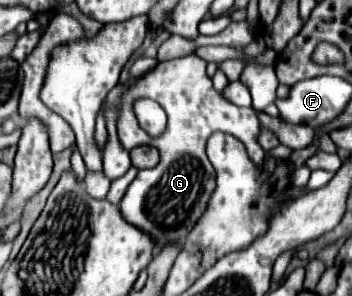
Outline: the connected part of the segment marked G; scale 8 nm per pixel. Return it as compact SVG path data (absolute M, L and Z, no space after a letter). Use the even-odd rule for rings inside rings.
M196 53L158 63L124 95L117 123L120 143L128 151L133 149L133 145L154 145L160 151L160 163L154 169L138 171L120 203L120 211L130 225L150 235L156 247L184 243L186 235L190 235L198 219L206 213L210 195L216 187L216 171L206 157L206 141L214 131L224 131L238 137L260 171L258 181L264 183L268 179L268 171L264 169L266 151L258 143L260 121L256 111L236 107L216 93L212 79L206 75L206 61ZM136 99L154 99L162 105L168 115L168 127L162 135L150 137L140 129L140 123L132 111Z

